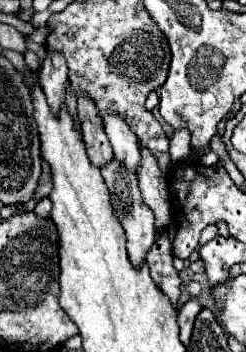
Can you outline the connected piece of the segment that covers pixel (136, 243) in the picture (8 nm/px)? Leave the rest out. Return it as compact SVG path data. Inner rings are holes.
M113 156L113 160L107 166L103 166L101 174L105 178L105 184L107 184L109 192L111 192L111 204L115 208L115 214L117 214L123 230L125 230L125 236L127 236L129 260L131 260L133 266L139 266L145 260L145 254L149 252L149 246L153 246L153 240L155 240L153 212L149 210L149 206L145 202L141 202L137 176L131 170L127 170L115 156Z

